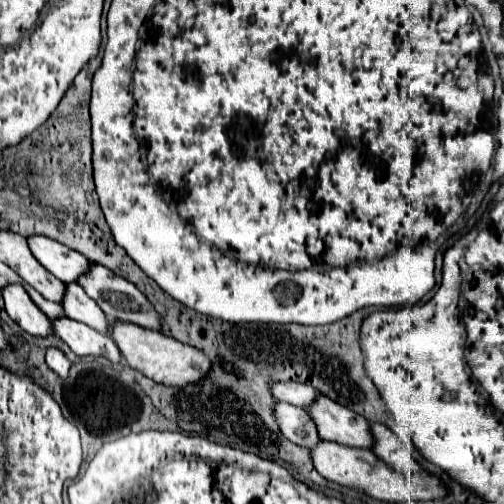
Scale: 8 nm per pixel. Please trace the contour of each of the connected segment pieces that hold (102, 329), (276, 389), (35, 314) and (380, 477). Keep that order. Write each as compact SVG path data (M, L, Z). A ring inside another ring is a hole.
M75 283L67 285L67 293L63 295L61 307L69 319L81 321L103 335L109 333L109 321L105 319L103 311L99 309L99 305L95 305L95 301L91 301L85 295L85 291L79 285L75 285Z
M277 381L277 383L271 383L269 389L277 401L285 401L285 403L291 403L297 407L307 407L317 397L317 389L313 389L311 385L305 385L305 383Z
M7 285L1 289L3 301L5 301L5 311L7 315L29 335L37 337L47 337L53 333L51 321L47 319L45 313L37 309L37 305L31 301L23 285Z
M319 441L309 453L311 453L311 461L315 463L317 473L329 481L335 481L347 487L357 487L379 501L401 503L401 501L411 499L405 477L401 477L399 473L383 465L383 461L379 461L369 449L355 449L349 445L339 445L335 441Z

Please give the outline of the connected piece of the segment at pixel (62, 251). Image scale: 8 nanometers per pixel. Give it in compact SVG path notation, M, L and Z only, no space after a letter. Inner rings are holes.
M31 235L27 237L27 245L33 257L61 281L77 281L77 277L89 267L89 259L85 259L81 253L49 237Z

